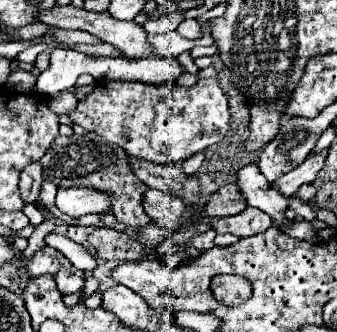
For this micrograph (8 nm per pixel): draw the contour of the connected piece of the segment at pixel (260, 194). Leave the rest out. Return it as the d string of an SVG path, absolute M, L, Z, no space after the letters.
M248 163L234 173L236 173L236 185L238 185L238 189L240 189L240 193L248 205L258 207L264 213L268 213L276 225L288 225L290 223L288 219L284 219L280 215L288 207L288 199L282 197L280 193L274 193L268 187L266 177L262 177L256 163Z

